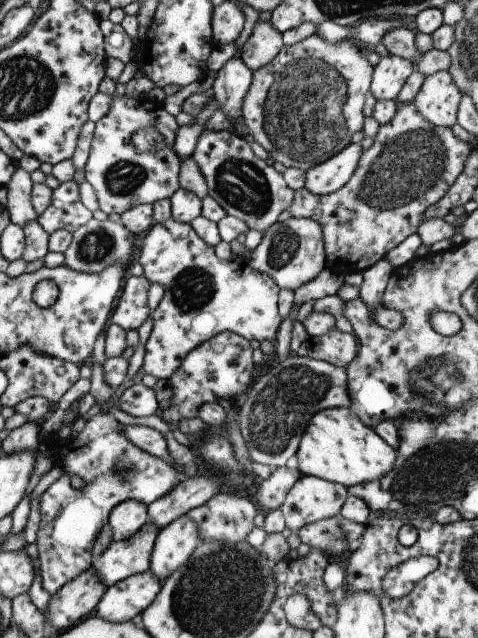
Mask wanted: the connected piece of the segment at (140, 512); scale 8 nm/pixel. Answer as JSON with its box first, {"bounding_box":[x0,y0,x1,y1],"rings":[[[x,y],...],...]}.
{"bounding_box":[107,499,148,540],"rings":[[[135,499],[124,500],[116,504],[108,514],[107,524],[112,530],[112,540],[129,538],[148,520],[146,504]]]}

